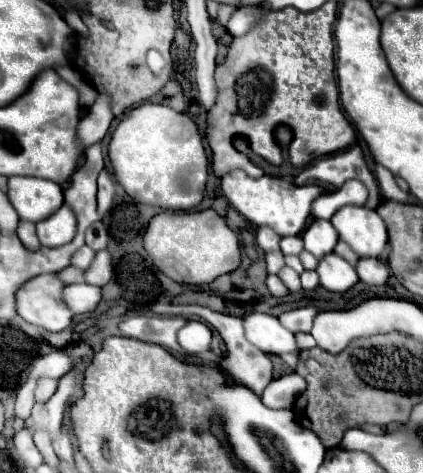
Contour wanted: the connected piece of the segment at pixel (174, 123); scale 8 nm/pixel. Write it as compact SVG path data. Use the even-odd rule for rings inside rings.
M150 102L138 106L114 130L108 154L116 180L142 204L164 210L192 210L204 198L208 158L196 122L184 112Z

